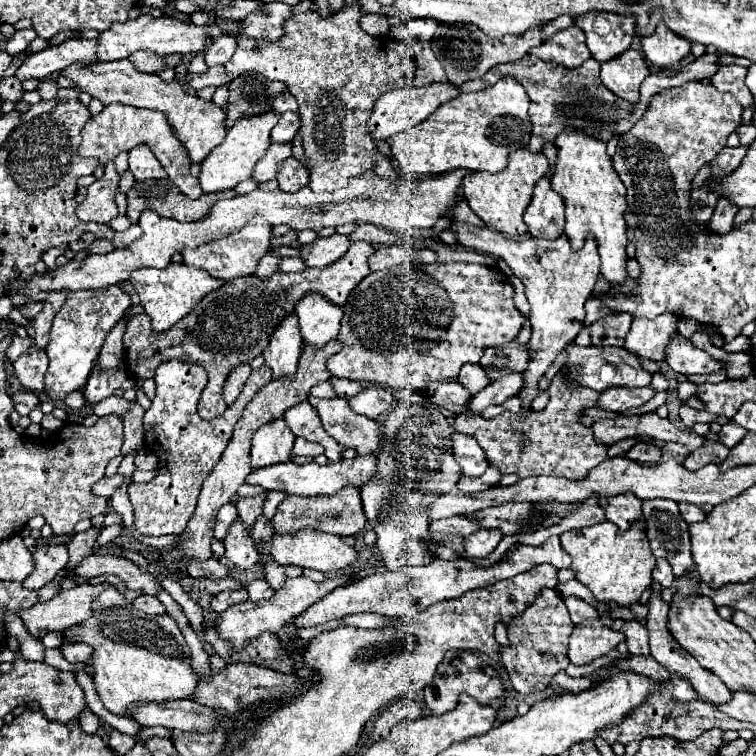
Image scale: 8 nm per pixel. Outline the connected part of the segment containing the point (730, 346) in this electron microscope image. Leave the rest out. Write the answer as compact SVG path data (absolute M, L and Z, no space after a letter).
M738 335L734 341L724 343L722 349L726 349L726 351L748 351L750 349L750 339L744 337L744 335Z

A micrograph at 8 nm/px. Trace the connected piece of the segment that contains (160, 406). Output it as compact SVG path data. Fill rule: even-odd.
M176 359L166 361L156 369L156 397L152 399L152 405L143 417L143 426L145 444L150 445L152 453L160 459L158 471L152 481L132 483L128 487L128 495L134 505L134 523L142 535L178 535L186 529L186 523L194 513L202 483L222 457L232 437L234 425L242 417L242 411L254 393L270 379L272 371L266 365L254 369L242 387L242 393L232 405L226 407L224 415L206 421L198 415L198 399L208 383L206 369L196 363Z

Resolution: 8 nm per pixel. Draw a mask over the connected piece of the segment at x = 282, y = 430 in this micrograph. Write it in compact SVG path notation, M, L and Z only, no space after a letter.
M278 417L276 421L262 425L252 437L252 453L250 453L252 469L288 461L292 457L290 455L292 445L294 433L286 425L284 417Z

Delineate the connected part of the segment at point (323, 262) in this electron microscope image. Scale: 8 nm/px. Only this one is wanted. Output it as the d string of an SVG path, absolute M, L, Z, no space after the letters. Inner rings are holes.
M334 233L332 237L318 237L308 245L300 245L300 259L306 267L326 267L338 257L342 257L350 247L350 239L346 235Z

